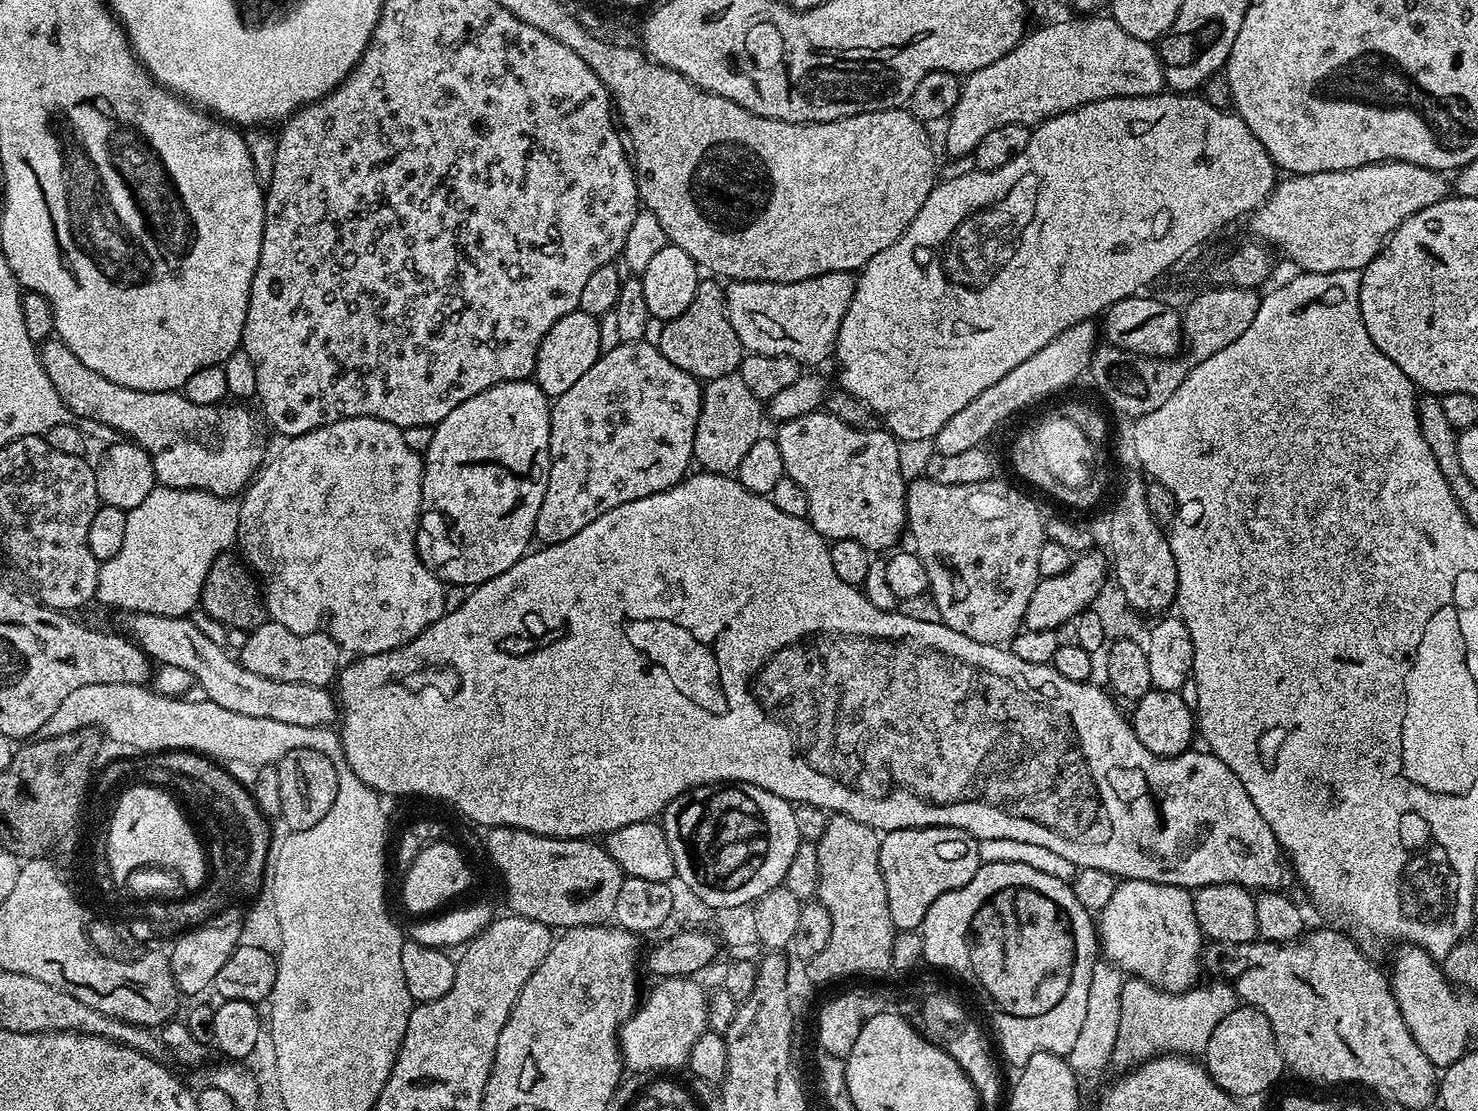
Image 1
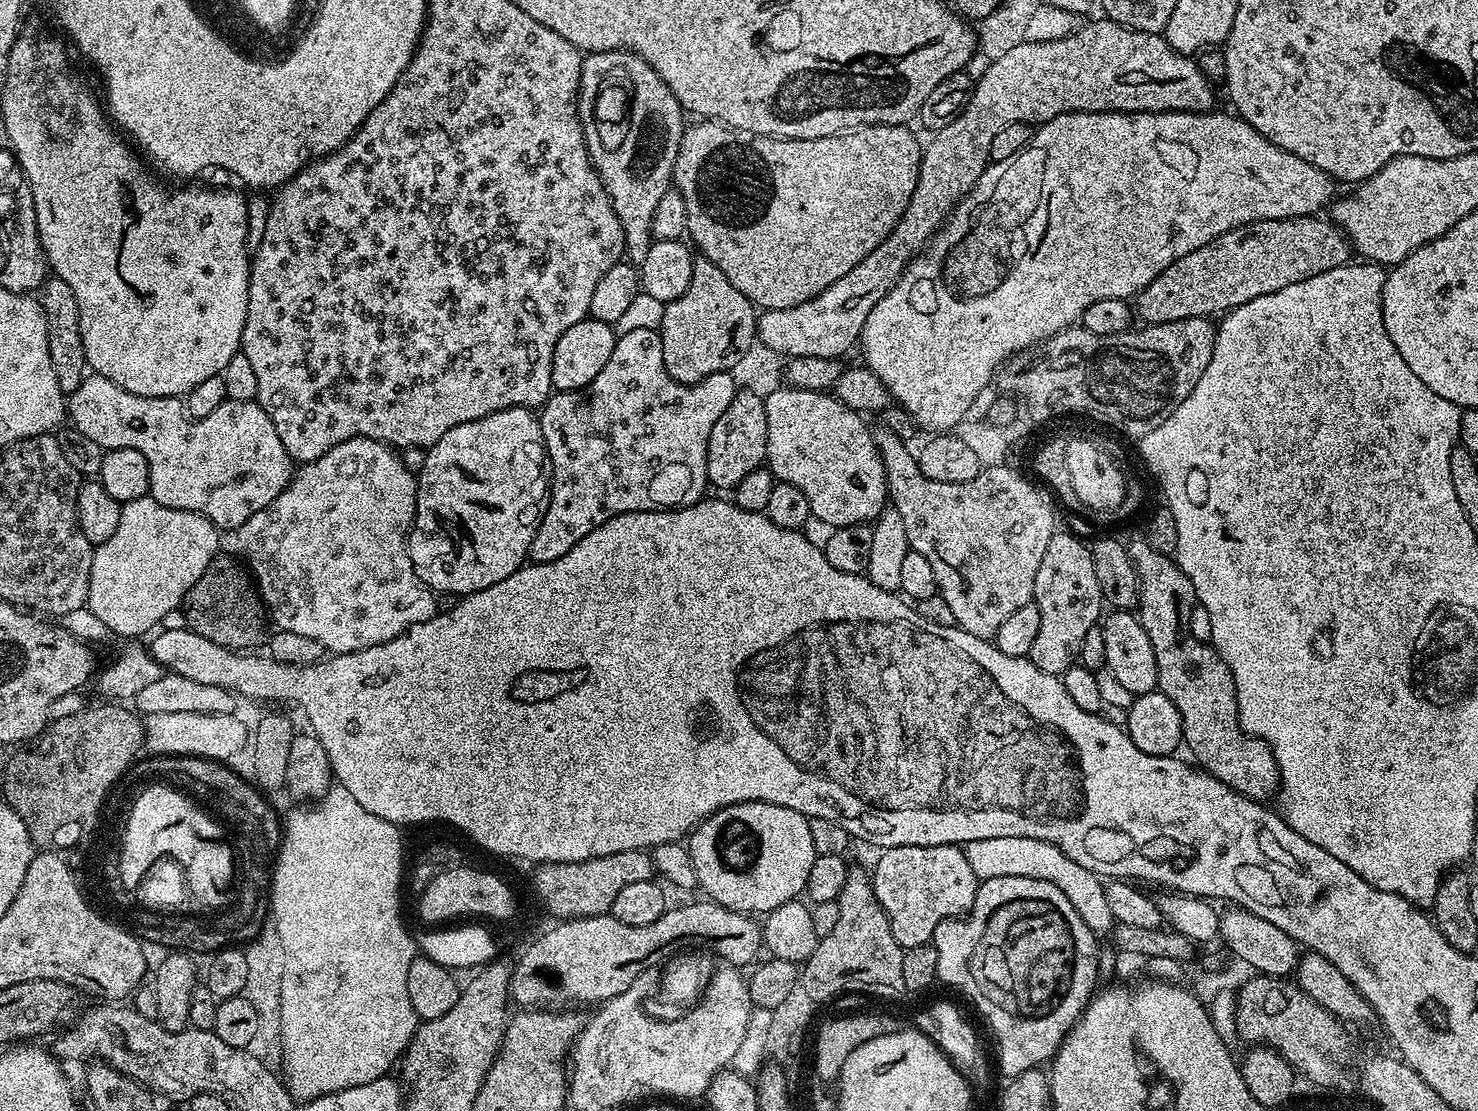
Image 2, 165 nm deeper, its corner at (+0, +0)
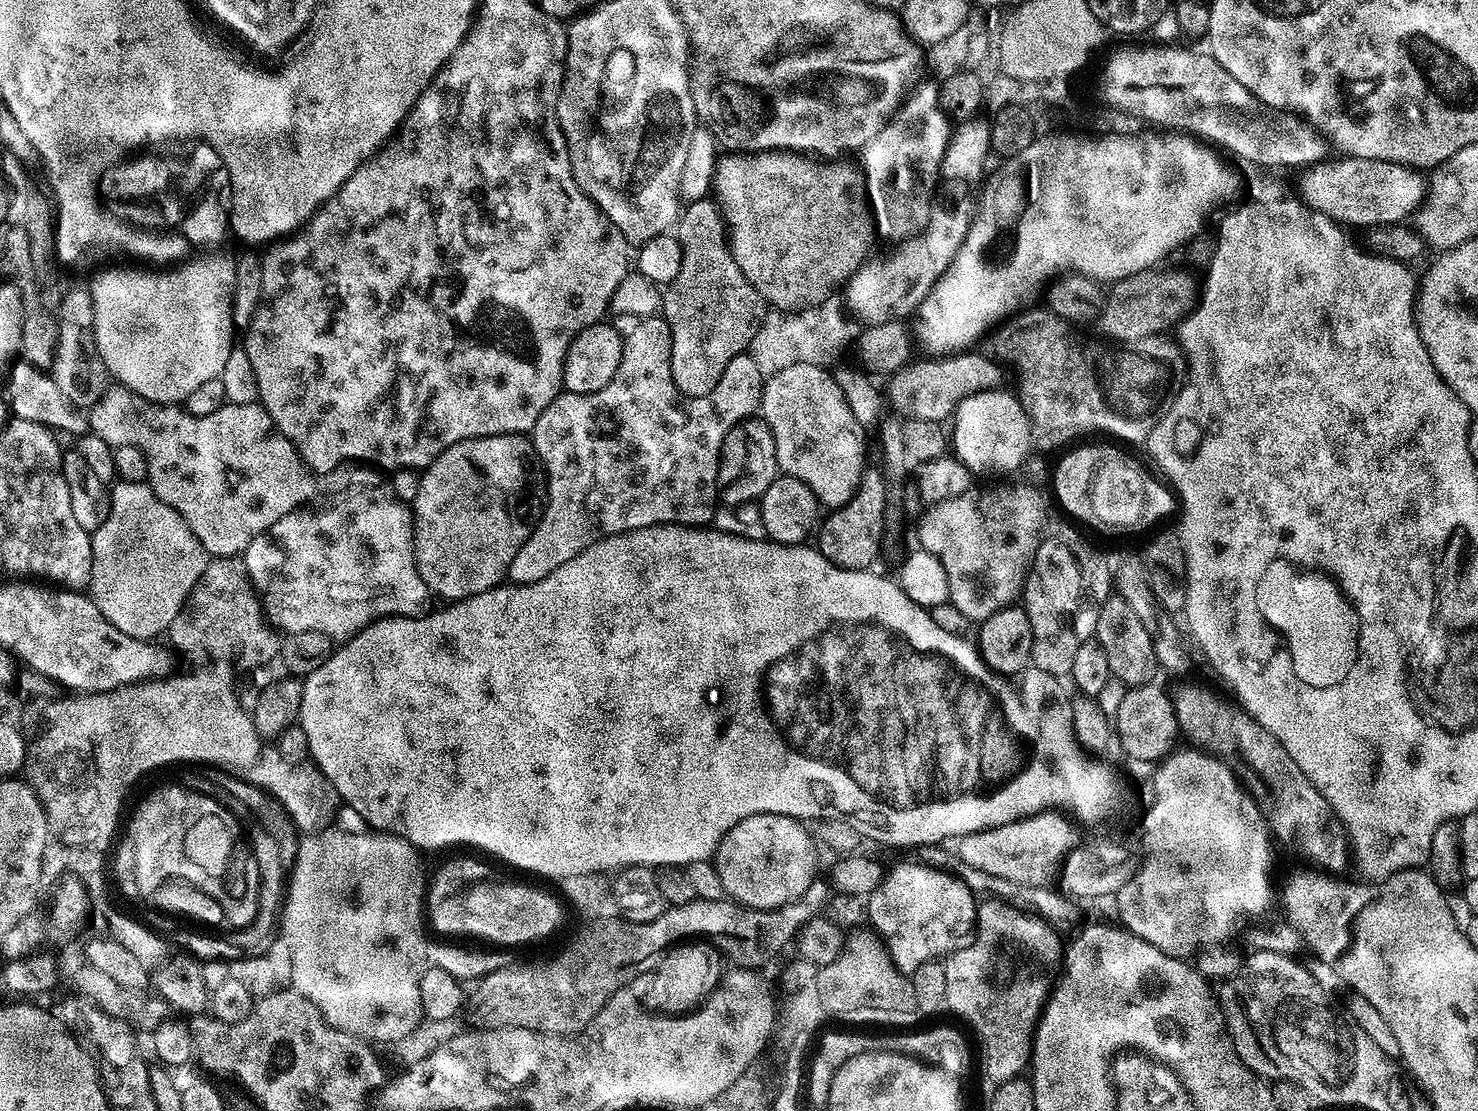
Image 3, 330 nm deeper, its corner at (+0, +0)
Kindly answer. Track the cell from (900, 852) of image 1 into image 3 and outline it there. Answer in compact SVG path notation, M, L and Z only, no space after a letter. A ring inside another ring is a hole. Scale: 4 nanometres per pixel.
M909 862L890 868L884 881L873 890L868 897L867 923L871 925L877 936L884 942L890 958L898 966L898 970L910 974L914 970L947 958L960 948L965 948L973 939L976 931L977 897L967 888L957 876L931 868L925 864Z

